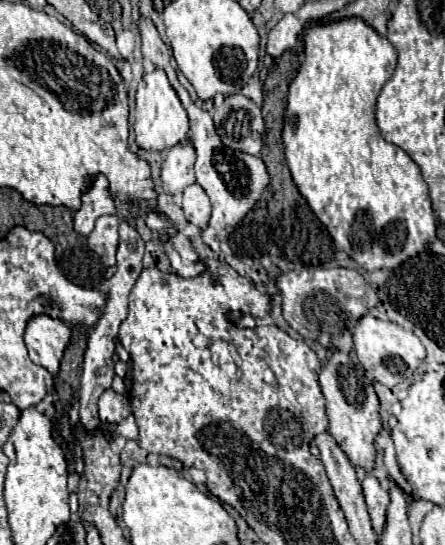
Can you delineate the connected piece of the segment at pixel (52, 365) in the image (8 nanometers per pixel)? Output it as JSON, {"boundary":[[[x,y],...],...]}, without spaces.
{"boundary":[[[34,315],[26,325],[24,341],[30,359],[56,375],[64,349],[70,343],[70,329],[60,319],[52,319],[48,315]]]}

